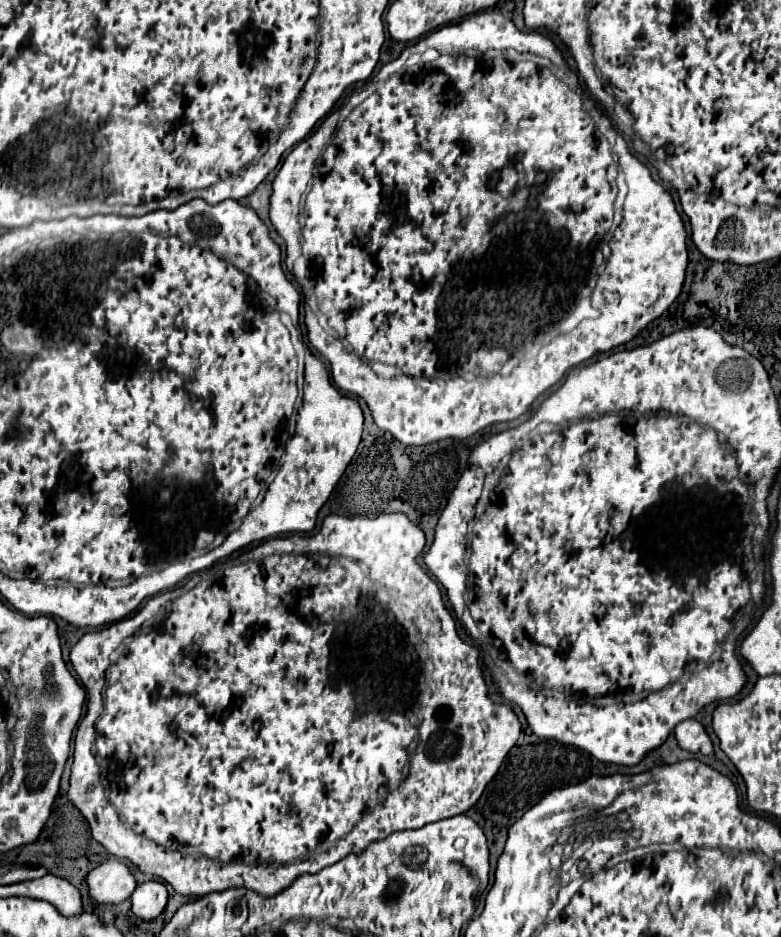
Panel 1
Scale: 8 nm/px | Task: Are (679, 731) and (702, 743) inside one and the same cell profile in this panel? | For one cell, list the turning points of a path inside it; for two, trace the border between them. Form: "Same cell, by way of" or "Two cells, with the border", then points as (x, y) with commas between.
Same cell, by way of (699, 741)

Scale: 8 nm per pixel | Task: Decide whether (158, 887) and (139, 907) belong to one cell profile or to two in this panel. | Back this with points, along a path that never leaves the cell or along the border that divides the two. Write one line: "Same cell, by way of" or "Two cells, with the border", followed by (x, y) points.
Same cell, by way of (148, 893)

